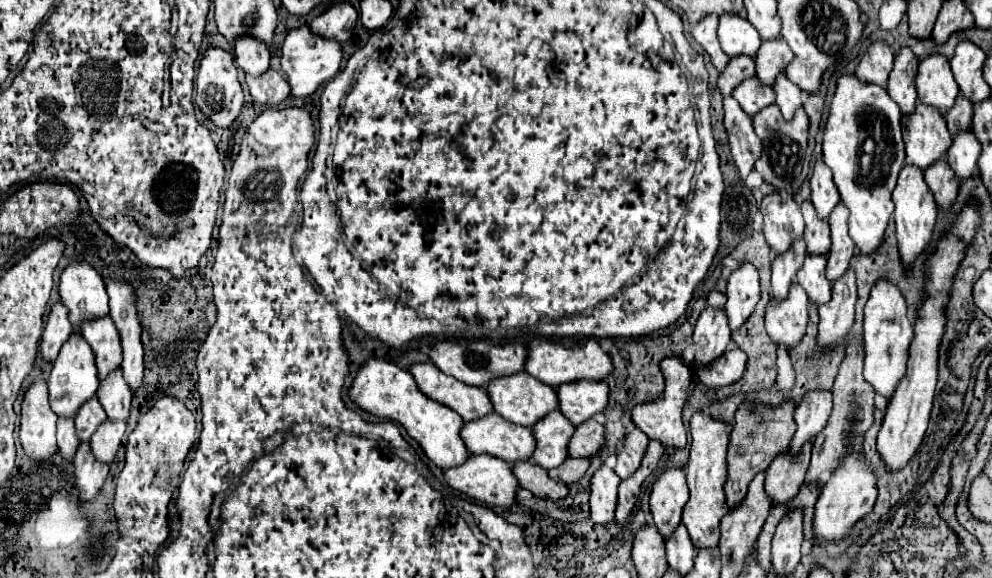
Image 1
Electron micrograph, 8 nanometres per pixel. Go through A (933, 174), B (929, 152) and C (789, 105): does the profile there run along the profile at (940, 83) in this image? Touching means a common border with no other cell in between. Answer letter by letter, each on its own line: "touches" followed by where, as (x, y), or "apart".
A: apart
B: touches (930, 105)
C: apart

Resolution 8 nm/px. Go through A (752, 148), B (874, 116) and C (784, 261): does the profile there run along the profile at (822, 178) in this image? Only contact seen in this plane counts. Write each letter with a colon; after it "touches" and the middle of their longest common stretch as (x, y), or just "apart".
A: apart
B: touches (831, 178)
C: apart

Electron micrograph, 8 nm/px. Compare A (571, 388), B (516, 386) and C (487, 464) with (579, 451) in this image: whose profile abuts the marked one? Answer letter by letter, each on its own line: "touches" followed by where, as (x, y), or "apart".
A: touches (583, 421)
B: apart
C: apart

